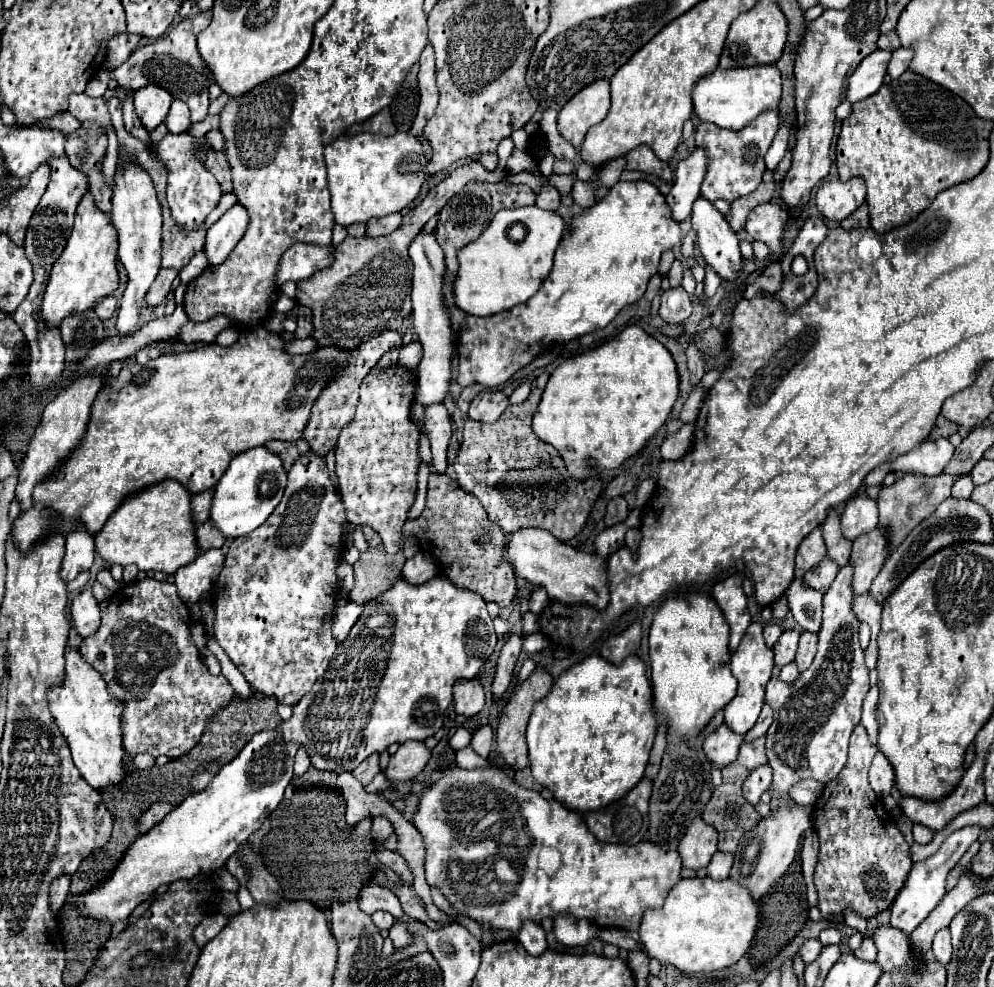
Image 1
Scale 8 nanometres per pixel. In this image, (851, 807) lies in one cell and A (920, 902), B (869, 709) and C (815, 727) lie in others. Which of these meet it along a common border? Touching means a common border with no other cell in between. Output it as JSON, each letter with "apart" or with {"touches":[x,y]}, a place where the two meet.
{"A":{"touches":[903,884]},"B":{"touches":[867,734]},"C":{"touches":[846,756]}}

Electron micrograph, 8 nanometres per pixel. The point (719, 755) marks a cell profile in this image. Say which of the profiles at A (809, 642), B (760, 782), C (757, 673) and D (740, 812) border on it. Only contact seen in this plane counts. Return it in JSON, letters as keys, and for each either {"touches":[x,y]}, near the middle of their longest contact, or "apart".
{"A":"apart","B":"apart","C":{"touches":[732,730]},"D":{"touches":[736,758]}}

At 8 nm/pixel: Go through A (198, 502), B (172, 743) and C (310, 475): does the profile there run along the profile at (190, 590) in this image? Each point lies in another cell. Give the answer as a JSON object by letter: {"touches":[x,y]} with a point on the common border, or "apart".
{"A":"apart","B":{"touches":[178,594]},"C":{"touches":[219,573]}}

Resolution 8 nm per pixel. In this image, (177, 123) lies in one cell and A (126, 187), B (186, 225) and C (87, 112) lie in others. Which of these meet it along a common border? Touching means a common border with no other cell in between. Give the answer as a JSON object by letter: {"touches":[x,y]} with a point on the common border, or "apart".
{"A":"apart","B":{"touches":[178,132]},"C":"apart"}

